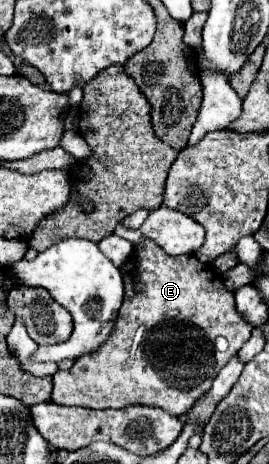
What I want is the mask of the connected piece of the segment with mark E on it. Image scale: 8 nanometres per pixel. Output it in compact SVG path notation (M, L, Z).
M148 238L134 248L130 258L120 266L124 276L124 302L116 320L116 332L100 352L82 356L70 370L58 370L54 374L52 400L64 406L88 406L96 410L144 404L182 416L212 388L222 366L238 354L240 346L250 338L252 324L236 310L234 292L224 286L222 276L210 264L200 262L196 254L174 258Z

